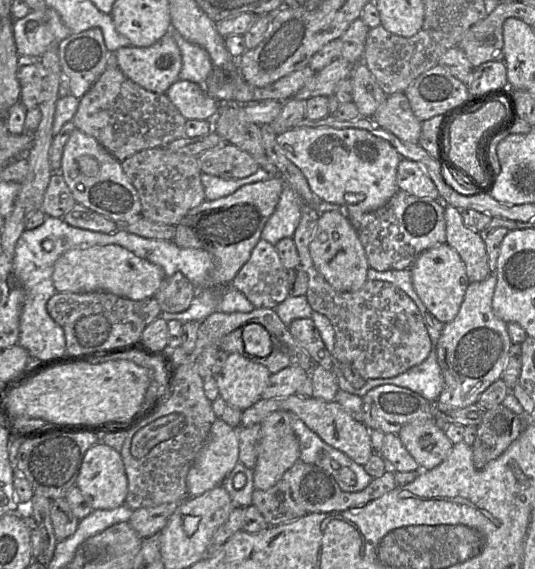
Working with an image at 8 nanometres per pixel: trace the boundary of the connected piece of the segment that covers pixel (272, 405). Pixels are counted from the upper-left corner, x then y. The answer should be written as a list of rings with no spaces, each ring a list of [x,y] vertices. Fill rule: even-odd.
[[[298,395],[286,398],[261,399],[242,412],[240,426],[249,427],[260,424],[264,418],[275,411],[293,412],[325,443],[343,452],[359,465],[365,465],[374,453],[370,436],[371,430],[364,423],[353,419],[336,400],[325,401]]]

